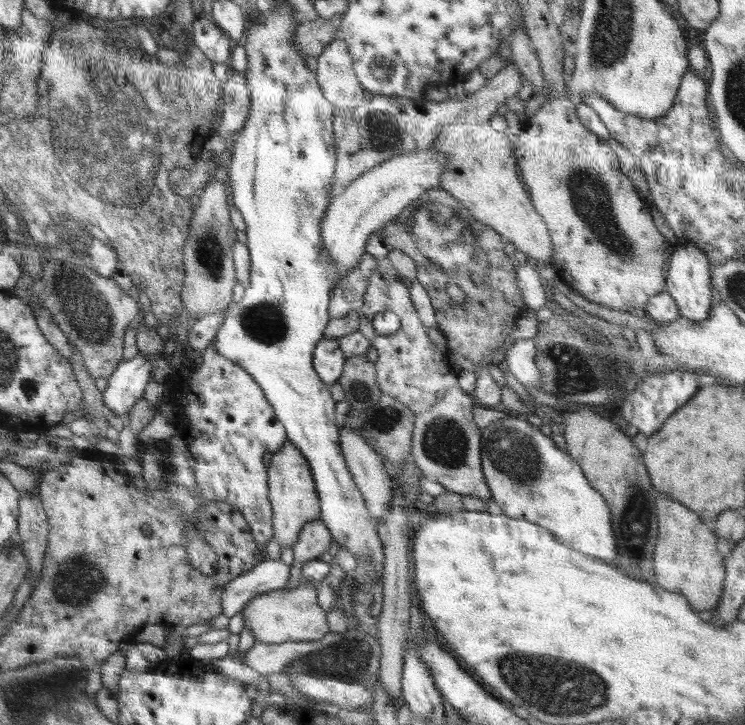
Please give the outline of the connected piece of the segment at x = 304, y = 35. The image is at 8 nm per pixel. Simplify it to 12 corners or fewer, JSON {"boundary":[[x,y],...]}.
{"boundary":[[340,16],[297,25],[294,46],[302,58],[319,57],[336,38]]}

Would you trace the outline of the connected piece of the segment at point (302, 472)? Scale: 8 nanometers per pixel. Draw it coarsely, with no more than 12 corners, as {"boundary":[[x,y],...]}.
{"boundary":[[290,440],[267,467],[273,537],[320,519],[308,460]]}

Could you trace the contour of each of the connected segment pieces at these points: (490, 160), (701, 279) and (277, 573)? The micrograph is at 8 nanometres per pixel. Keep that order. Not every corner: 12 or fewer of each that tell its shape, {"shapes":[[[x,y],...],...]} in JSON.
{"shapes":[[[445,125],[438,188],[528,259],[554,260],[513,138]],[[673,249],[664,291],[680,318],[704,322],[712,308],[707,255]],[[266,558],[226,584],[232,617],[260,594],[286,588],[291,566]]]}

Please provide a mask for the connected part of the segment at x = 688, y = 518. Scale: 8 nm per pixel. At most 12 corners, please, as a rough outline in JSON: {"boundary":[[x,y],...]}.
{"boundary":[[656,500],[655,583],[699,613],[723,596],[711,524]]}

